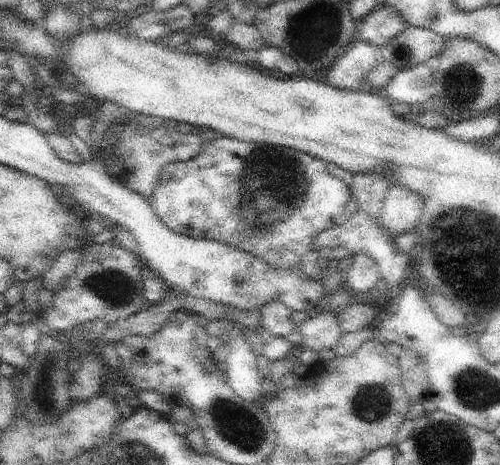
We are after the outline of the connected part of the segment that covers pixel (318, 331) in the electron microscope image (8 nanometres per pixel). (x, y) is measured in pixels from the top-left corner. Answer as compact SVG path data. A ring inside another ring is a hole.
M318 313L316 317L308 317L300 327L298 333L302 337L302 347L310 351L324 351L324 349L338 349L338 339L344 333L338 325L338 317L332 313Z

